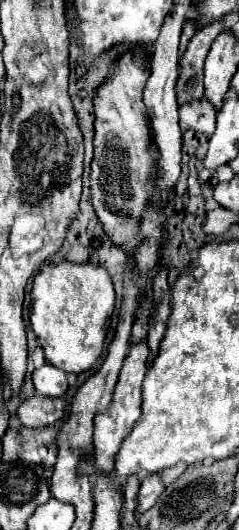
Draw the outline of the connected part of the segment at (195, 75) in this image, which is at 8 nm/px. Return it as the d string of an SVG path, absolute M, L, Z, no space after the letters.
M213 21L201 27L189 41L185 55L179 61L179 79L177 79L177 103L189 103L191 99L203 97L203 61L209 53L211 43L223 31L221 21Z

